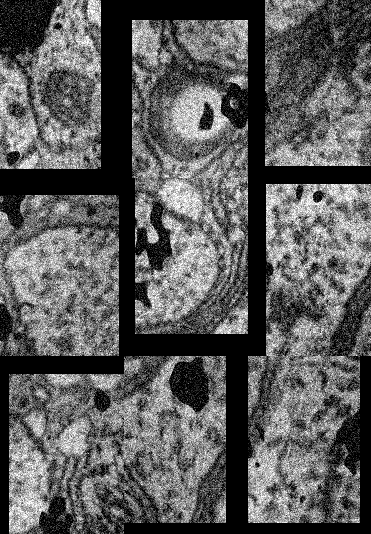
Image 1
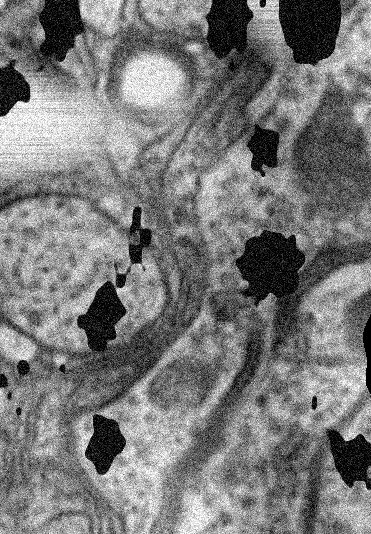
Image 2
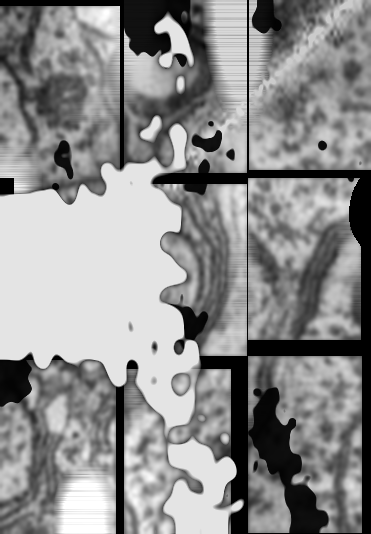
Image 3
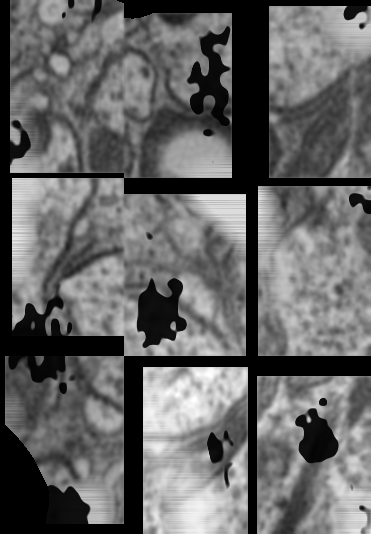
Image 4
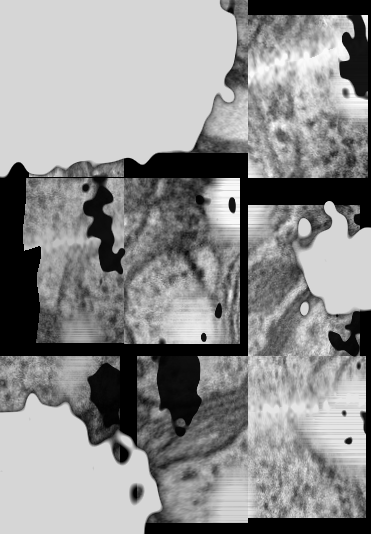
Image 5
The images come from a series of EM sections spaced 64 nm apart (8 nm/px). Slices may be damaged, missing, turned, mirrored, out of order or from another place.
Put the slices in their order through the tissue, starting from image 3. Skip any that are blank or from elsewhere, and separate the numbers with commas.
3, 1, 4, 2, 5

